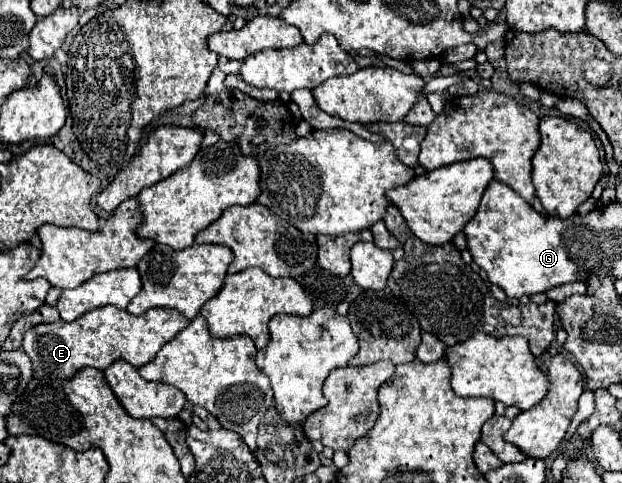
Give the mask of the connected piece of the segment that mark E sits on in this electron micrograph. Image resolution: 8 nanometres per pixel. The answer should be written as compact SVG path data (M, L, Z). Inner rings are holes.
M105 306L85 312L73 322L37 324L25 332L23 350L33 362L33 378L71 378L85 366L105 370L115 360L127 360L139 368L151 362L159 348L187 324L189 320L179 316L179 312L171 312L171 308L149 308L143 316L131 316L127 310Z

